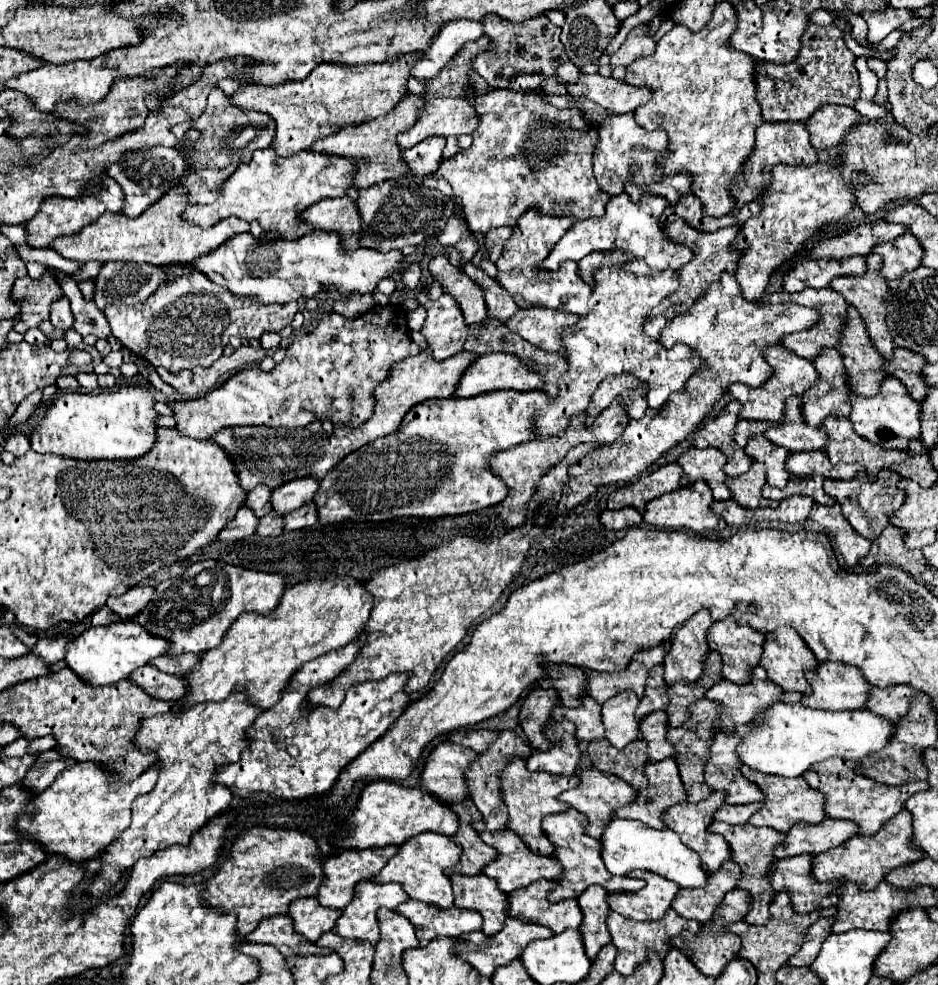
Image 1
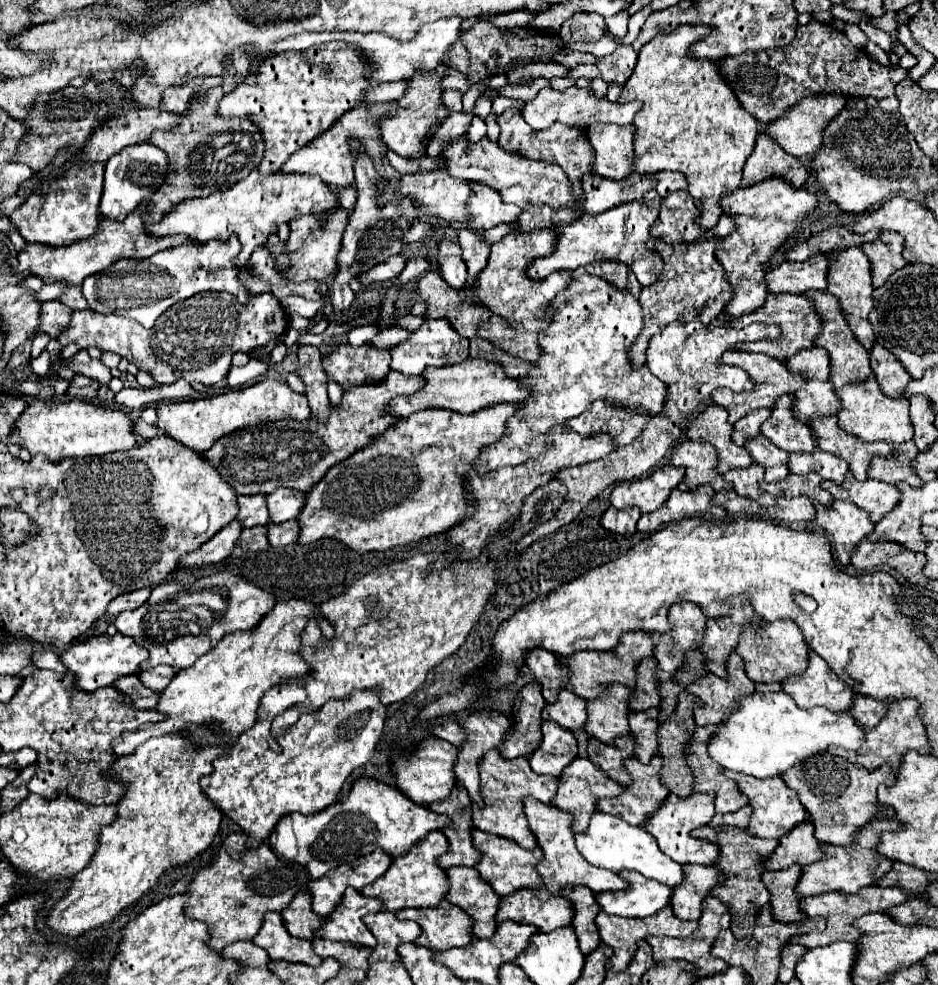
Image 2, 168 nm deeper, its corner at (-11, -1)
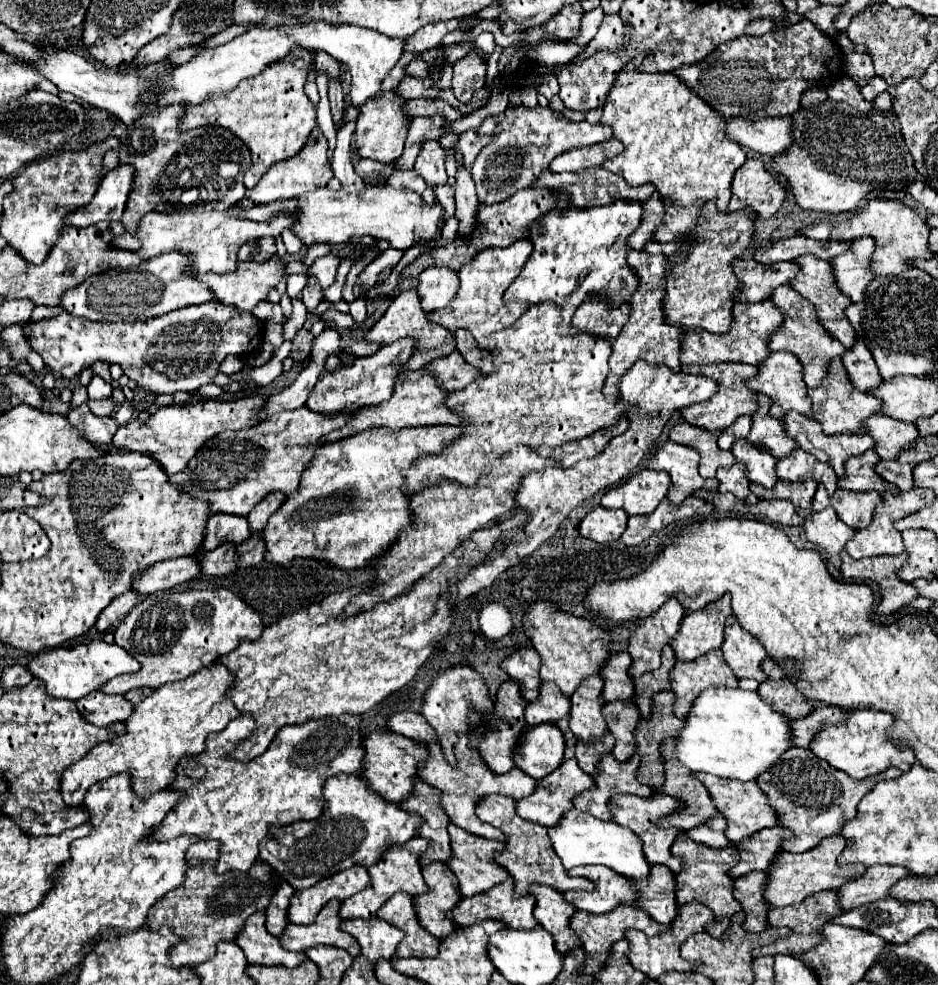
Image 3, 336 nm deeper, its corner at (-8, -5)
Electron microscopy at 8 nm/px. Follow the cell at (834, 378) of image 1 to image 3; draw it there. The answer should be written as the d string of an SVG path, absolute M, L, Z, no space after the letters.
M786 351L770 353L758 365L758 373L746 381L746 387L752 391L760 391L772 399L770 415L778 421L782 421L782 417L788 411L798 411L802 415L806 415L810 411L810 399L806 397L806 383L802 381L802 365L792 353L786 353Z

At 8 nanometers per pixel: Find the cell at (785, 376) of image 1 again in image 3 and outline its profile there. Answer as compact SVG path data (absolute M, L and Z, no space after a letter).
M716 363L716 365L682 365L684 373L698 373L704 377L710 377L712 381L718 383L718 391L714 393L712 399L696 403L696 405L688 405L684 409L680 409L678 413L684 417L686 423L690 425L698 425L702 429L708 431L716 431L716 429L726 429L730 427L740 415L750 415L754 413L754 405L756 405L756 393L754 391L746 391L744 381L748 377L754 375L754 371L758 371L752 365L742 365L742 363Z

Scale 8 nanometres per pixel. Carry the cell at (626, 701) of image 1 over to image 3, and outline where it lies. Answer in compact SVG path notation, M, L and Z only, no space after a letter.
M584 677L582 685L570 697L570 731L582 741L608 733L602 719L602 685L602 677Z

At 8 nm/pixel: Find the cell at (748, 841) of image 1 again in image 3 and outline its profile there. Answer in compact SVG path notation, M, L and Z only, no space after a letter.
M680 833L672 847L670 847L672 855L682 859L682 871L676 875L676 901L678 905L684 903L702 903L708 909L712 909L714 913L714 921L706 925L706 933L710 933L710 937L722 937L722 933L730 927L730 917L734 913L740 911L738 901L732 895L732 879L728 875L728 869L732 869L738 861L738 853L732 845L724 847L724 849L712 849L708 845L696 843L692 841L686 833Z

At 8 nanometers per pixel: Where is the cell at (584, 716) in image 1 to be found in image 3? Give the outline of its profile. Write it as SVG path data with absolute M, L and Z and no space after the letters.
M540 683L538 693L540 693L538 699L534 703L528 703L524 711L524 719L530 727L546 723L546 721L558 721L560 717L568 715L570 699L560 693L558 685Z

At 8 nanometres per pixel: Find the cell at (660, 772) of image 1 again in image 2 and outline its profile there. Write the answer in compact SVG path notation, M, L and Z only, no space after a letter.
M657 755L647 765L637 759L629 759L625 763L629 775L633 777L633 785L625 787L625 793L621 793L621 797L601 799L597 807L599 811L611 815L619 813L631 825L643 825L669 797L669 789L659 781L663 759Z

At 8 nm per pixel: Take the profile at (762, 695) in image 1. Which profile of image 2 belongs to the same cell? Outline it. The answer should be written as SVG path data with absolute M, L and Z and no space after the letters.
M733 653L727 661L729 677L721 679L717 675L707 675L693 685L687 687L689 693L697 695L703 701L703 707L695 707L695 723L703 725L719 725L731 717L743 697L755 693L753 681L745 673L743 659Z

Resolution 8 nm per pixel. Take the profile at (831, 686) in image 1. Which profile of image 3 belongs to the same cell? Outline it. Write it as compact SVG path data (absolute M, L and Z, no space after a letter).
M766 657L762 661L762 671L768 675L764 683L758 687L758 695L772 705L774 711L782 713L788 719L802 719L812 711L812 705L808 699L798 693L796 685L786 677L784 667L780 667L774 659Z

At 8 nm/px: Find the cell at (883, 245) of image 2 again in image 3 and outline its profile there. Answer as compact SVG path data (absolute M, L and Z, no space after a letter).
M860 237L850 243L850 249L840 253L836 259L830 259L830 267L834 271L834 279L838 289L850 297L852 303L862 301L866 285L874 279L868 269L870 253L874 251L872 237Z

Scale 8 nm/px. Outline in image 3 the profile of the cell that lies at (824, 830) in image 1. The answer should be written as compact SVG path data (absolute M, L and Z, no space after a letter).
M770 827L762 829L740 843L734 843L740 859L738 863L730 869L730 877L742 877L750 871L764 871L770 867L770 861L774 859L774 853L780 851L782 839L790 837L788 829L782 827Z

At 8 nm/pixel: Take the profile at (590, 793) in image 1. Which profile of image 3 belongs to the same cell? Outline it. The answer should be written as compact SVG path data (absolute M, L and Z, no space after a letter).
M574 759L570 761L564 761L556 771L548 773L546 777L542 777L540 781L536 781L536 787L534 787L534 793L524 797L524 799L518 799L516 801L516 813L524 819L524 821L530 821L530 823L536 823L536 825L544 825L544 827L552 827L560 821L560 817L570 811L574 805L572 805L572 797L582 793L584 789L590 789L594 785L592 777L586 775L578 763Z

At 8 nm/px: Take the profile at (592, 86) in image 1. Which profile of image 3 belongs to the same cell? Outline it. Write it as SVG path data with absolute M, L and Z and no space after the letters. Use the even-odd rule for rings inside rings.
M518 105L518 107L508 107L504 113L490 115L478 127L478 135L492 137L492 141L486 147L482 147L482 151L478 153L470 169L478 199L484 201L484 195L490 195L490 201L484 201L484 203L506 201L516 191L532 187L538 175L544 169L548 169L552 159L558 157L560 153L570 151L574 147L586 147L586 145L612 139L608 125L598 125L598 123L590 125L588 121L572 123L564 117L556 119L550 107L540 107L540 105L536 105L534 109ZM498 153L506 153L506 159L502 163L496 161Z

